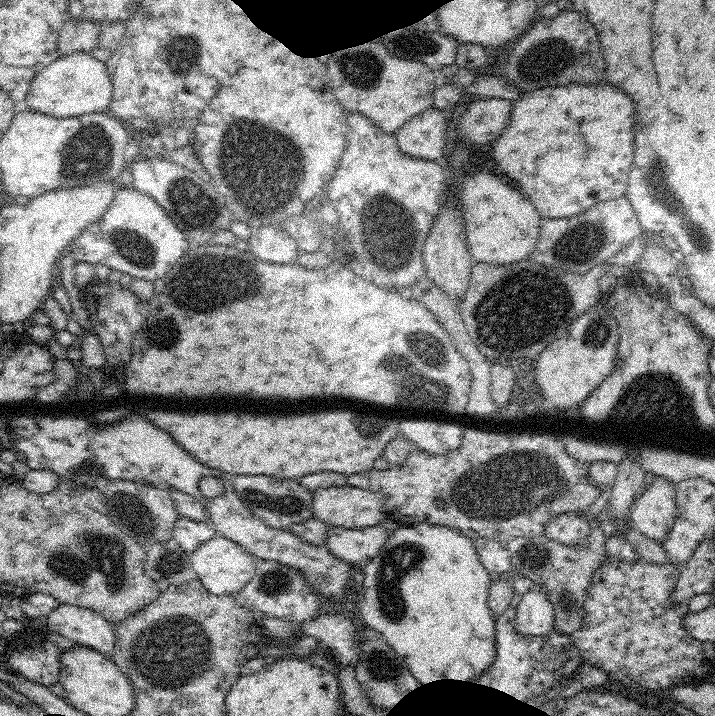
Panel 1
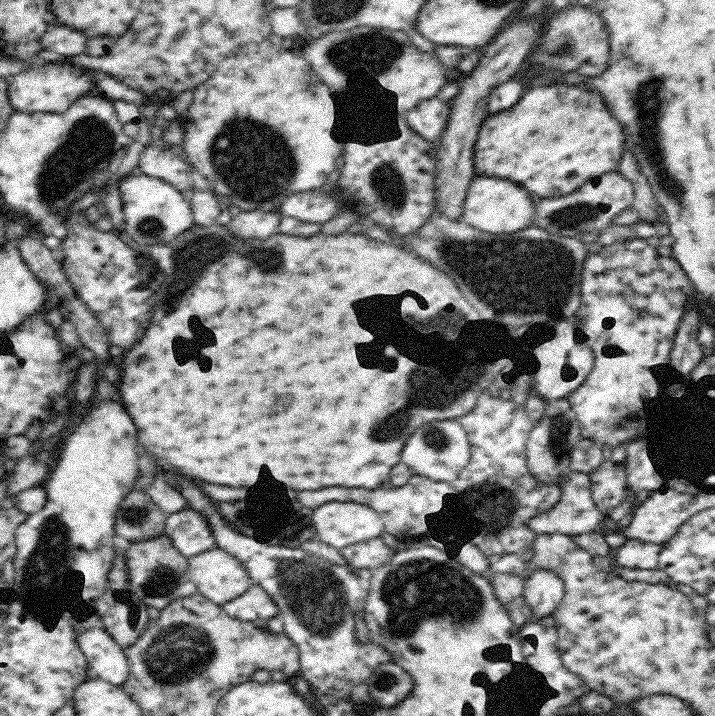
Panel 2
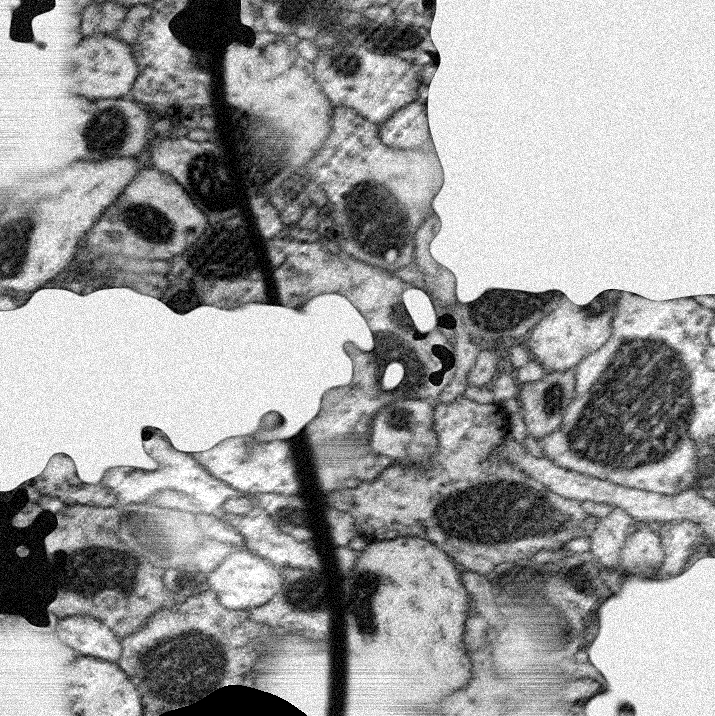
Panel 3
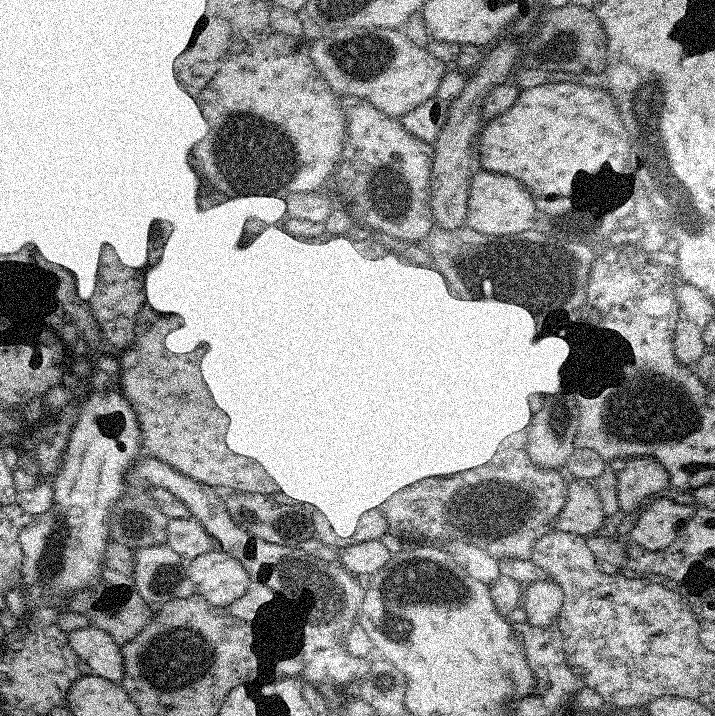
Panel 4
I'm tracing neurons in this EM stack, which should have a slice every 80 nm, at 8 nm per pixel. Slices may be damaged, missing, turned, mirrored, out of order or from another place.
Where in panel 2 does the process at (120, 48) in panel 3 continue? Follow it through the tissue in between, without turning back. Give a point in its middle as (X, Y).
(49, 86)

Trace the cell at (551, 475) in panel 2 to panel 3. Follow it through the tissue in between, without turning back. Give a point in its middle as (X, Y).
(544, 402)

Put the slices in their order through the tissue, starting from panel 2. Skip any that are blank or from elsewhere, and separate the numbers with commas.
2, 4, 1, 3

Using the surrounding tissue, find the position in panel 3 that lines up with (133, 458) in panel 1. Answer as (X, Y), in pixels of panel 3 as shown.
(150, 478)

